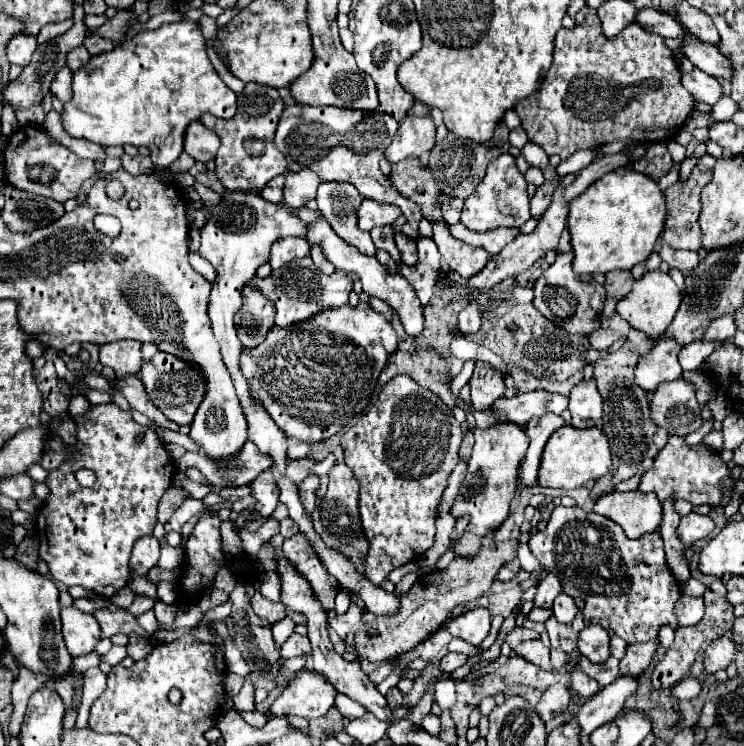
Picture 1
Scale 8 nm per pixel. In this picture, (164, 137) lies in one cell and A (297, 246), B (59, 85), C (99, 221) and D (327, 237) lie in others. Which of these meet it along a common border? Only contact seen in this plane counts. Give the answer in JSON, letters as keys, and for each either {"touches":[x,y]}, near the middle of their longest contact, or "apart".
{"A":"apart","B":{"touches":[71,88]},"C":"apart","D":"apart"}

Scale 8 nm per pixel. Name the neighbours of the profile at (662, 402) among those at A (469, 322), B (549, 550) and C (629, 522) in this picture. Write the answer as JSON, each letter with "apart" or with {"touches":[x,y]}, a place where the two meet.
{"A":"apart","B":"apart","C":"apart"}

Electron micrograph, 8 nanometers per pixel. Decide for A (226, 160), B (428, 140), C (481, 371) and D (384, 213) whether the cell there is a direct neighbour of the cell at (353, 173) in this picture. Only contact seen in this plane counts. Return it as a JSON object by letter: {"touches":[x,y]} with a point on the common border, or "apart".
{"A":{"touches":[276,145]},"B":{"touches":[392,138]},"C":"apart","D":{"touches":[385,202]}}

